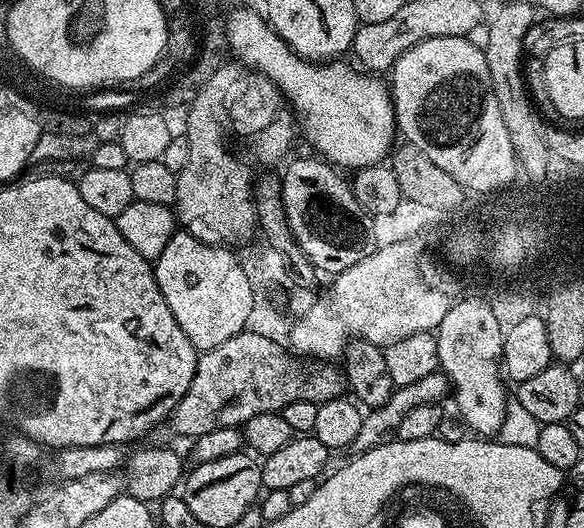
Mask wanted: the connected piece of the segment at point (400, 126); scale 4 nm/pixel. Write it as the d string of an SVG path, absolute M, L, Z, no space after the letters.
M438 37L425 39L405 55L395 60L395 68L390 70L389 88L391 101L395 104L395 123L402 140L420 149L441 171L453 175L465 191L495 195L506 190L506 185L516 184L513 148L509 143L508 128L498 106L490 81L486 55L479 45L475 46L467 37Z

